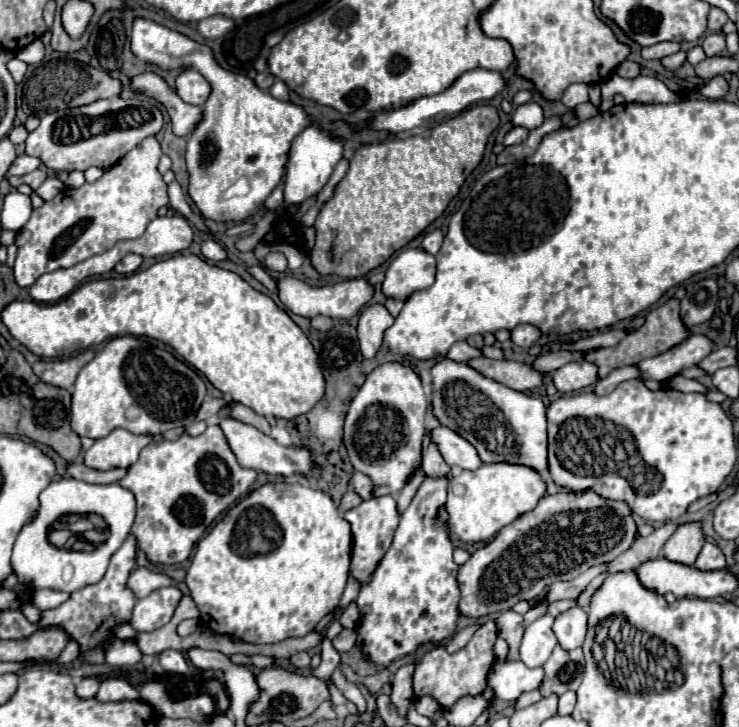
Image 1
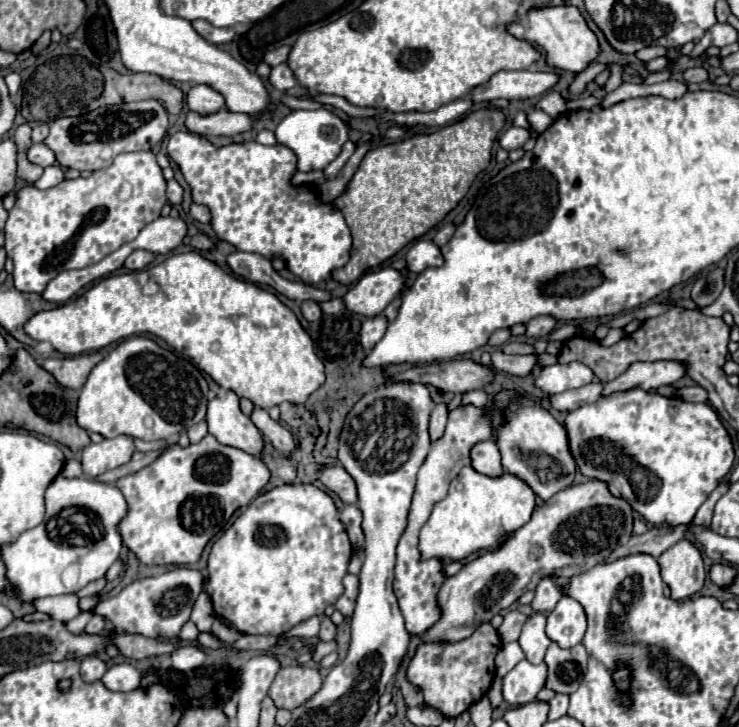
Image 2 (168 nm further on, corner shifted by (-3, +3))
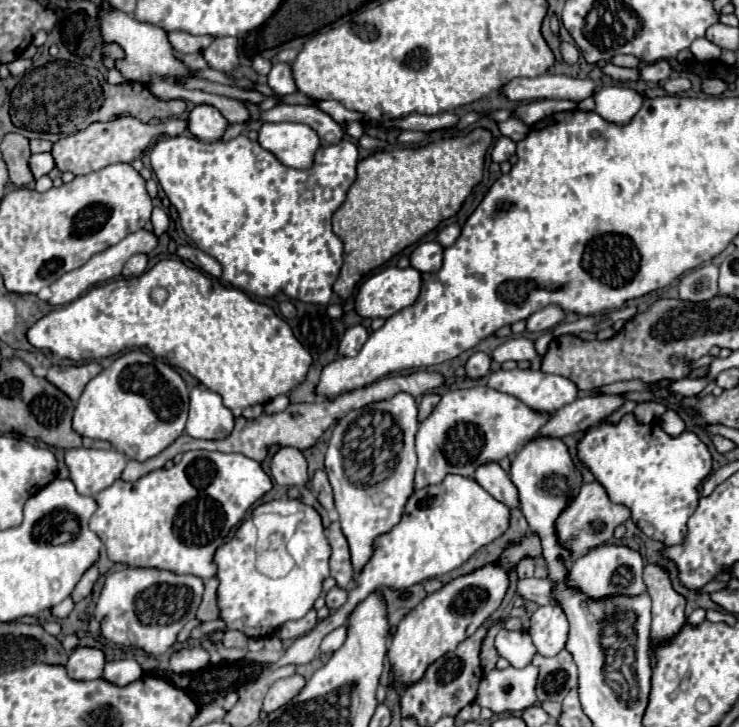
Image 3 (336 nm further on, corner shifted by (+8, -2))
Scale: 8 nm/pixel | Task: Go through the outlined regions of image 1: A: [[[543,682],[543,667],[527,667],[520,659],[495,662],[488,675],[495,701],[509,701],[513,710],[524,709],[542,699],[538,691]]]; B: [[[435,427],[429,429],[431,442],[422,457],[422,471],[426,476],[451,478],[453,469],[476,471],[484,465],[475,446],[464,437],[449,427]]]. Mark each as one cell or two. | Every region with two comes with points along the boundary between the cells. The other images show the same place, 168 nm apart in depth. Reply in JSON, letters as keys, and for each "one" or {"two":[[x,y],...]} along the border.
{"A":{"two":[[537,690],[524,692],[512,706]]},"B":{"two":[[431,442],[435,443],[443,460],[452,469]]}}

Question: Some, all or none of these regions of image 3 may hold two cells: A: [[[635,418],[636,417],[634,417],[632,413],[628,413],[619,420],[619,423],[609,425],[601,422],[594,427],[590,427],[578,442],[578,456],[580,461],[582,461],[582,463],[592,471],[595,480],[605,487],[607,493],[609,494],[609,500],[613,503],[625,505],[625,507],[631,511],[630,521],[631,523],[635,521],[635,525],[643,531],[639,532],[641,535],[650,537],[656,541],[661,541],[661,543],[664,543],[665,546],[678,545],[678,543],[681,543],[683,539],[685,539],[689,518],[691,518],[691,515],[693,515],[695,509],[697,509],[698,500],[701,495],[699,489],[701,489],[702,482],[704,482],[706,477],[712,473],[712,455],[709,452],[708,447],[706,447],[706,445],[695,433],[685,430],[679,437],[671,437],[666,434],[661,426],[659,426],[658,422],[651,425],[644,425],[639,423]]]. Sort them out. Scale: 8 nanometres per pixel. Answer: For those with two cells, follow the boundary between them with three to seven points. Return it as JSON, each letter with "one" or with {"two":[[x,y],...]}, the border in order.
{"A":"one"}

